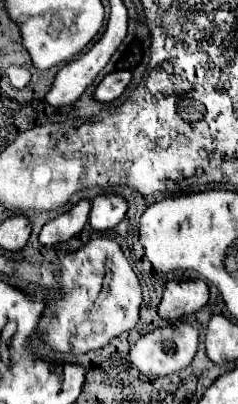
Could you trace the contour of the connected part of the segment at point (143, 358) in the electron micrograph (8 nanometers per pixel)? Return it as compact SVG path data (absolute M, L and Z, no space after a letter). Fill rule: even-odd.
M175 321L167 327L155 329L143 337L139 337L139 341L133 345L133 349L129 351L129 357L133 361L133 365L143 373L143 375L153 375L153 377L163 377L163 375L171 375L179 369L185 369L195 353L197 353L197 345L199 345L199 329L187 321Z

